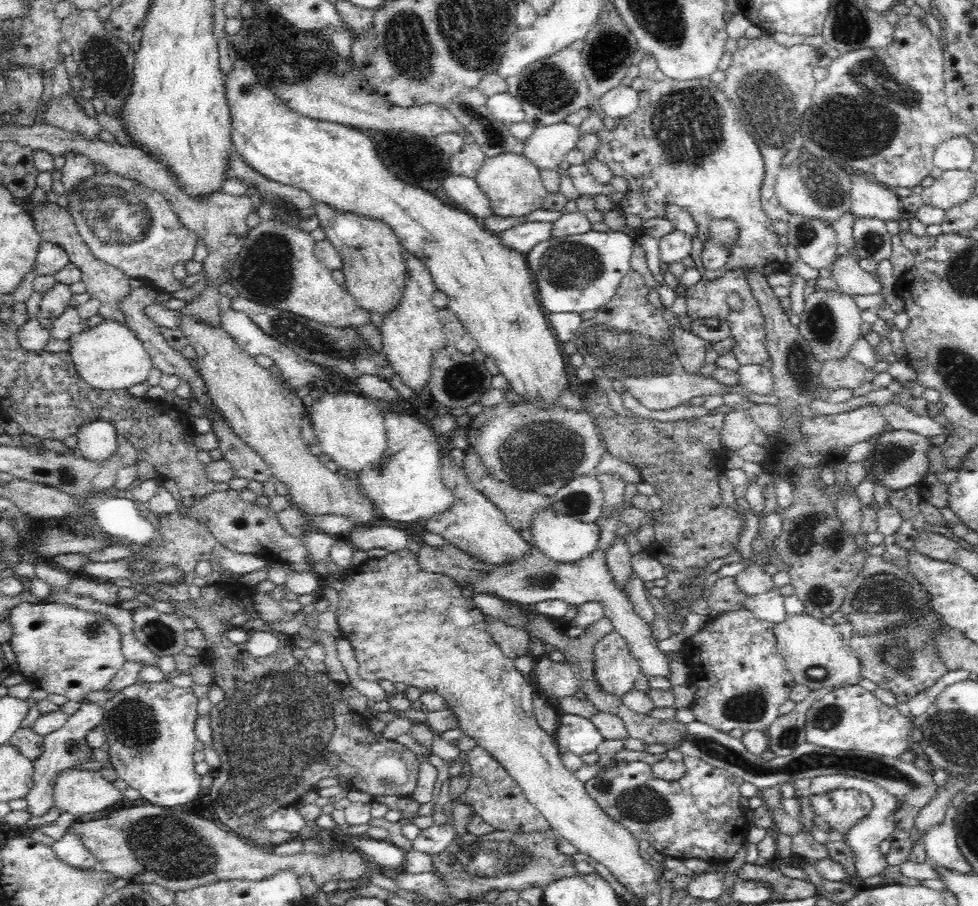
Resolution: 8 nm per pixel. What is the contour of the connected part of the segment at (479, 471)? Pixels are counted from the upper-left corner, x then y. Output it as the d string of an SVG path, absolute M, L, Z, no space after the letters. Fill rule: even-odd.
M470 446L465 449L465 458L463 460L465 473L469 478L469 481L473 484L473 487L488 497L488 500L492 501L506 516L508 524L517 531L528 530L532 525L533 514L542 507L547 507L551 504L551 497L544 496L538 492L530 492L528 489L516 488L514 485L508 485L504 481L496 480L487 471L484 466L480 454L476 452L476 449Z

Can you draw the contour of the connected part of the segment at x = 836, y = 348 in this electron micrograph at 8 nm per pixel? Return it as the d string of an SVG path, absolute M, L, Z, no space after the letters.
M816 290L812 294L805 295L805 306L799 317L801 323L798 328L800 334L810 344L816 359L826 362L849 354L852 345L862 337L860 325L863 321L860 318L860 312L852 295L846 293Z

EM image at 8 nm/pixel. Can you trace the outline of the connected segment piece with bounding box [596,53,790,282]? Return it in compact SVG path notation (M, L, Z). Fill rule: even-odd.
M645 53L638 66L639 78L643 80L638 108L620 119L612 132L607 131L604 126L600 128L600 148L596 150L598 161L606 163L614 176L626 178L630 184L630 192L621 200L624 213L636 214L644 222L650 218L664 216L664 204L678 204L688 210L697 225L697 237L693 238L693 250L690 255L695 261L695 268L702 275L702 280L712 282L730 271L748 271L764 279L778 272L789 271L786 247L780 244L779 236L772 227L775 222L768 218L762 206L761 196L767 164L754 138L745 130L736 104L710 78L687 81L665 78L657 66L656 59L648 53ZM727 219L738 225L737 241L729 250L730 254L724 266L718 270L708 270L702 264L702 248L706 240L710 240L710 224L714 220Z

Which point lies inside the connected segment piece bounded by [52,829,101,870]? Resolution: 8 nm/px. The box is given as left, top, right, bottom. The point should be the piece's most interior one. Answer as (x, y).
(70, 849)

